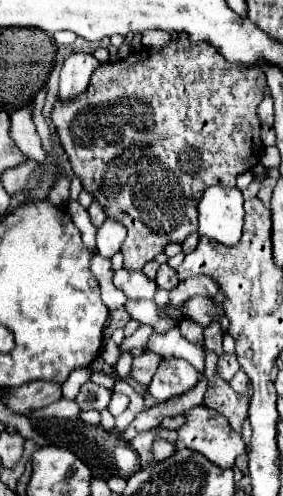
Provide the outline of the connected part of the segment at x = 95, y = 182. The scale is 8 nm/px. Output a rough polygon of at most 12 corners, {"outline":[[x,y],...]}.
{"outline":[[187,36],[51,122],[141,270],[259,164],[265,74]]}

